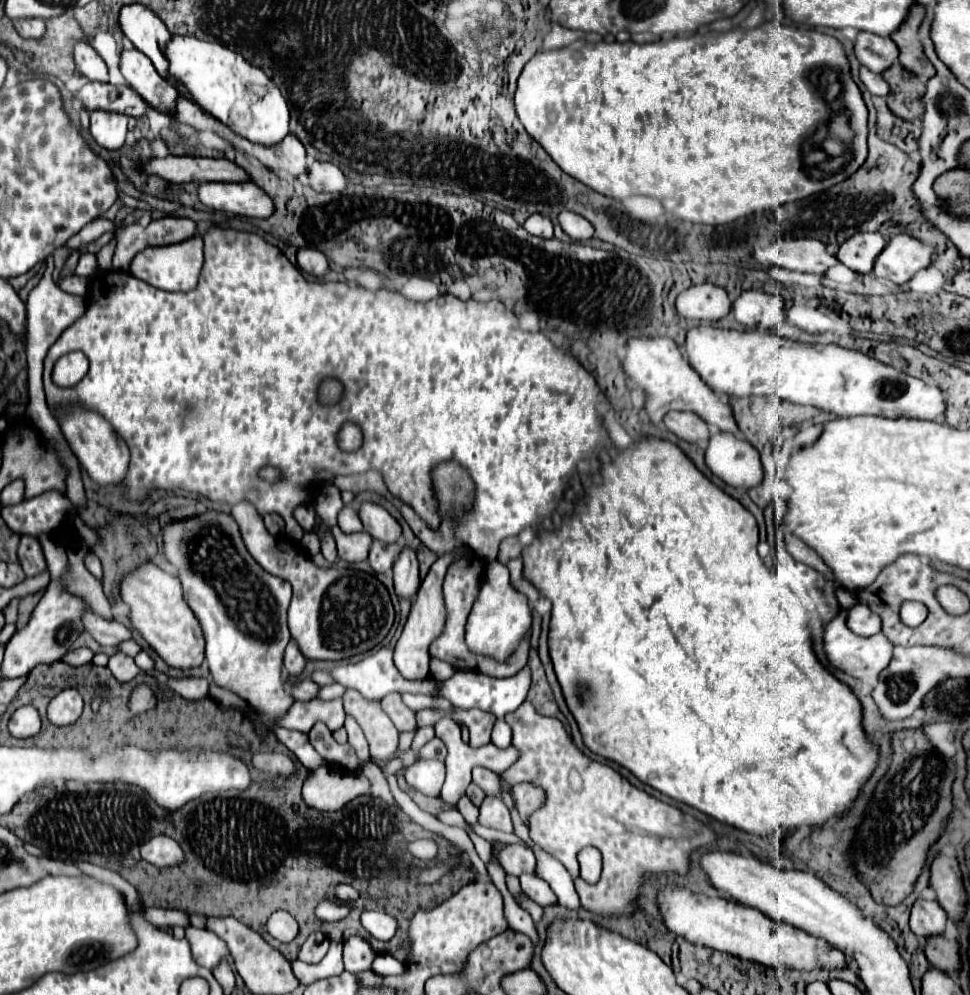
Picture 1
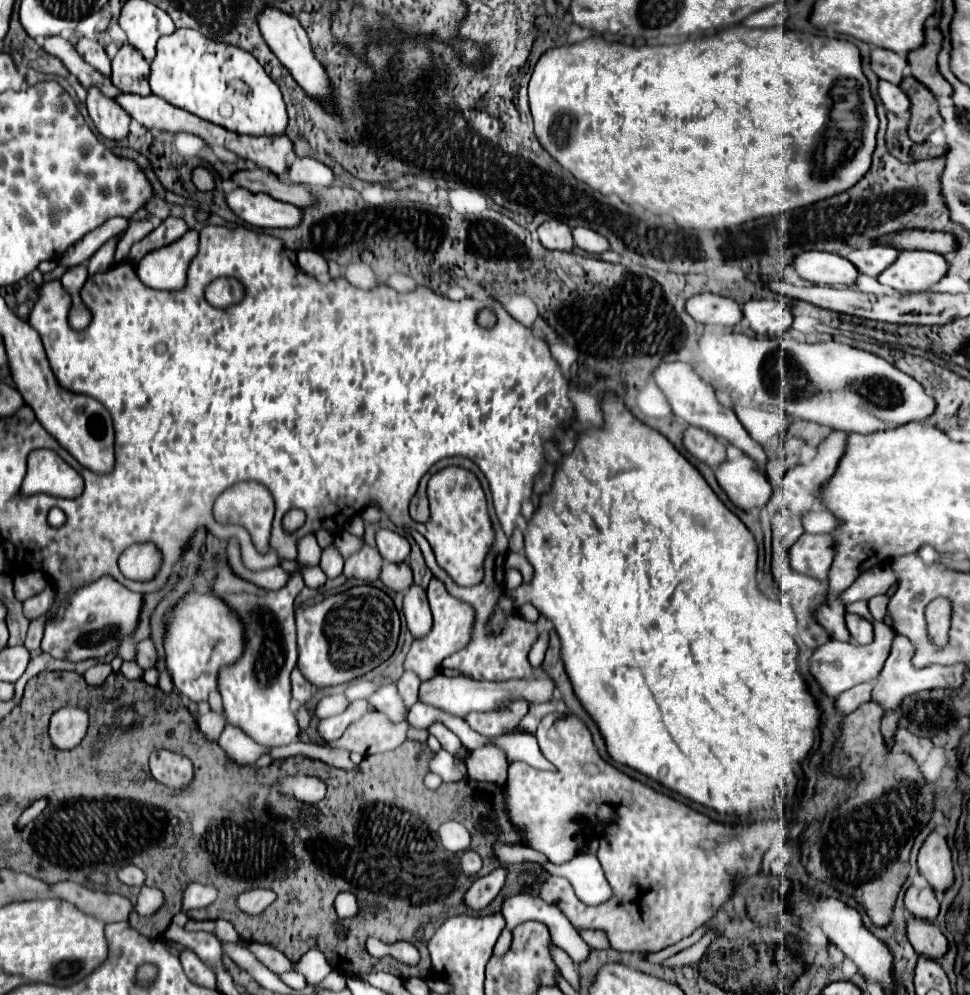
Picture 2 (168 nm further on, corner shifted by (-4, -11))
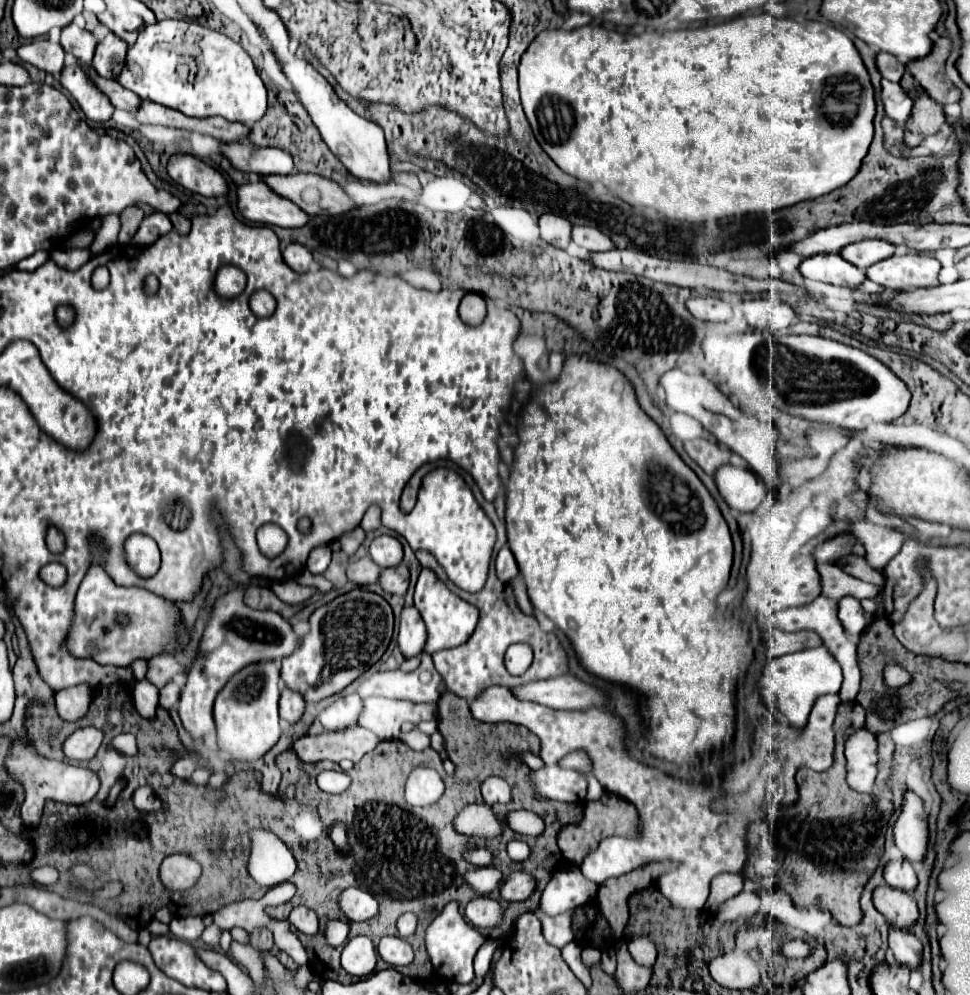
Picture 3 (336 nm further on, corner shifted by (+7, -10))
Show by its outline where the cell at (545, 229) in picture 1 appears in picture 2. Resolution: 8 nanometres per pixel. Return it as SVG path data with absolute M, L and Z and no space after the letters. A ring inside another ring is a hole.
M550 220L538 228L538 236L544 248L548 250L572 250L574 240L570 228L558 220Z

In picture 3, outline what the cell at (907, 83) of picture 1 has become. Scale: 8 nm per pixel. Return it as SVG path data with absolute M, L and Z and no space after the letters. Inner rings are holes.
M905 73L899 83L913 97L913 113L905 125L905 143L909 147L915 147L923 137L933 135L941 129L945 123L945 113L939 103L927 97L925 89L921 89L921 85L917 85L909 73Z

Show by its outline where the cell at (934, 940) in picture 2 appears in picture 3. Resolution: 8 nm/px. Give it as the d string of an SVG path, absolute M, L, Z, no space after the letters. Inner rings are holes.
M885 883L875 887L873 905L887 917L887 921L901 929L911 929L919 917L917 903L911 893L899 891L895 887L887 887Z

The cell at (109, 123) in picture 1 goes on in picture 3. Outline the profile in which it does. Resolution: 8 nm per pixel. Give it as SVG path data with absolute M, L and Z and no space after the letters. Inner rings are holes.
M79 61L67 63L61 69L59 83L75 97L75 101L81 105L83 113L91 121L107 121L107 119L111 119L111 115L113 115L111 101L107 99L107 95L103 95L91 83L91 79L87 79L87 73L85 73L85 69L83 69L83 65Z

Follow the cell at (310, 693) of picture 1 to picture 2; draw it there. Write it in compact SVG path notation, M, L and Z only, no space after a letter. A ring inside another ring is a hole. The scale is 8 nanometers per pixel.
M332 694L332 696L324 696L318 706L316 706L316 716L318 718L328 718L328 716L336 716L340 712L344 712L348 706L348 700L342 694Z

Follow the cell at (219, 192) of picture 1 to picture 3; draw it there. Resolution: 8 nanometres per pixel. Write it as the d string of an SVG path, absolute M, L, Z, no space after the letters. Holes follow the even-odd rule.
M245 183L237 189L239 195L239 211L245 219L263 225L279 225L279 227L303 227L311 221L303 209L299 209L293 201L277 195L261 183Z

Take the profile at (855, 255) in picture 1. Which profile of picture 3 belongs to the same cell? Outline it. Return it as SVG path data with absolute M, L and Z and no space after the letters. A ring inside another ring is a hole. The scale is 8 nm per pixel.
M865 239L859 243L851 243L847 247L841 249L841 257L849 263L853 263L855 267L859 267L861 271L865 271L867 267L871 267L877 261L883 261L887 257L891 257L895 253L895 245L887 243L887 241L873 241L873 239Z

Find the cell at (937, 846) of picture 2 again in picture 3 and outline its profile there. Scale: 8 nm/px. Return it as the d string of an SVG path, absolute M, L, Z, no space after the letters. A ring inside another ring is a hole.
M911 789L903 793L901 813L895 821L893 835L903 857L919 865L927 851L927 813L923 811L923 801Z

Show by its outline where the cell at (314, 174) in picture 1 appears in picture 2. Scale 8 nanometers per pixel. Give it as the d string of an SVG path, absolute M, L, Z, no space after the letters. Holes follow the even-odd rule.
M300 158L300 160L292 162L290 178L302 186L328 188L334 182L334 172L326 164L314 160L314 158Z

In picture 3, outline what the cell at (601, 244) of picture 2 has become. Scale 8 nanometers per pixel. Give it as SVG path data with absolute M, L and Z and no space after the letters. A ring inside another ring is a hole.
M583 225L573 227L573 241L587 251L609 251L615 247L613 241L607 235L603 235L599 229L583 227Z

